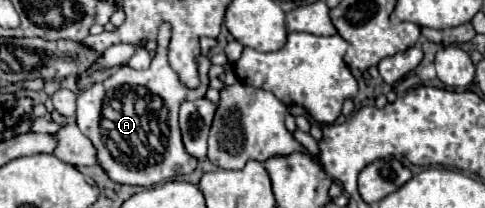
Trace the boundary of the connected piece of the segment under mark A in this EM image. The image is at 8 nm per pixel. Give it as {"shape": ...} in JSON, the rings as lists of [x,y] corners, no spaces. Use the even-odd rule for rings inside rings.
{"shape":[[[162,22],[158,26],[158,52],[150,64],[148,70],[132,70],[130,66],[120,66],[110,78],[106,78],[100,84],[94,84],[92,88],[84,90],[78,94],[78,110],[76,110],[76,124],[82,130],[84,136],[90,138],[90,142],[96,148],[96,158],[98,164],[104,168],[104,172],[108,174],[108,178],[116,184],[126,184],[126,186],[154,186],[166,180],[172,180],[174,176],[184,176],[190,174],[196,168],[196,160],[182,148],[182,136],[180,136],[180,128],[178,128],[178,106],[184,100],[198,100],[206,94],[208,88],[208,68],[210,68],[210,60],[208,57],[200,55],[198,57],[198,78],[200,78],[200,86],[198,88],[186,88],[178,74],[170,68],[168,64],[168,42],[170,42],[170,24]],[[144,88],[152,94],[158,96],[162,100],[164,108],[148,108],[150,104],[150,96],[144,94]]]}

